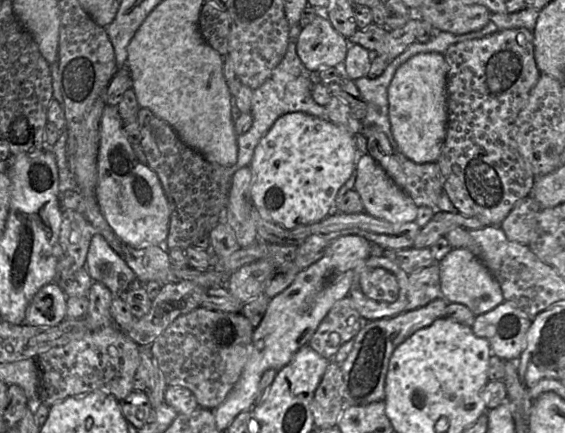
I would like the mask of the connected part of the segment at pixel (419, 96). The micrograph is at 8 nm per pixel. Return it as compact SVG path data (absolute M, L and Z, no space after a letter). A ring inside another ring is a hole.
M437 52L419 53L395 72L388 88L391 132L398 150L417 164L436 162L446 137L448 65Z

